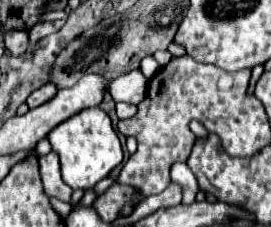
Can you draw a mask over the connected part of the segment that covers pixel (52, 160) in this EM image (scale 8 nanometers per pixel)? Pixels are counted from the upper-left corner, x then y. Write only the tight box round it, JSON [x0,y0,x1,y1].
[39,151,71,201]

